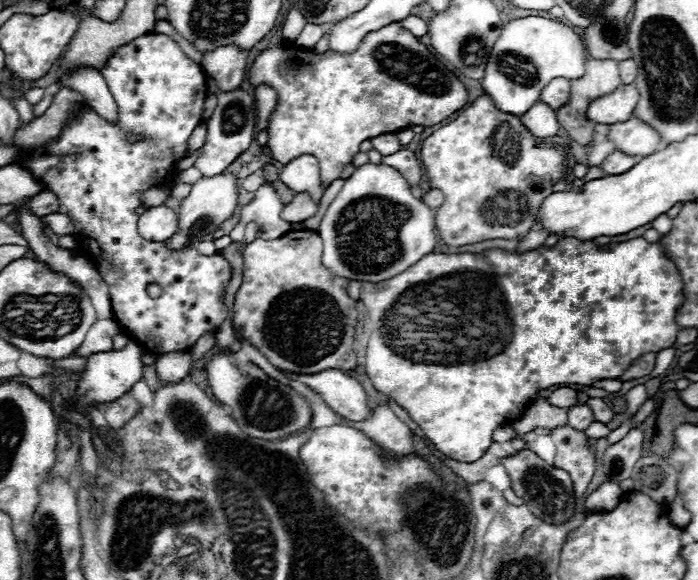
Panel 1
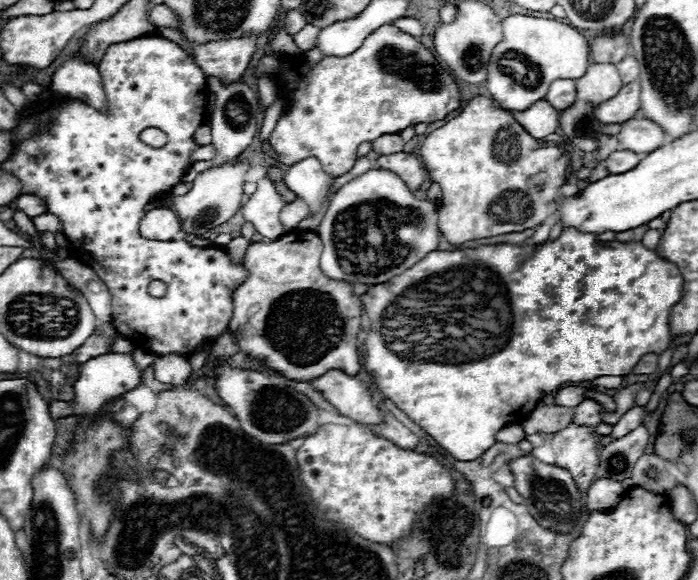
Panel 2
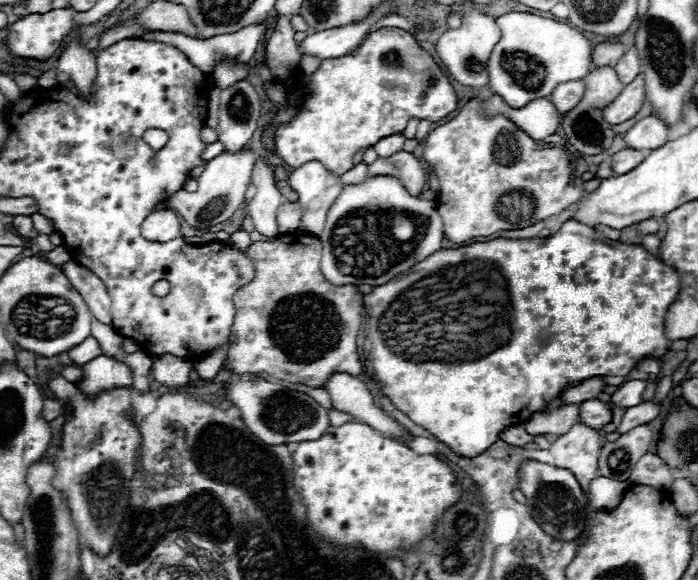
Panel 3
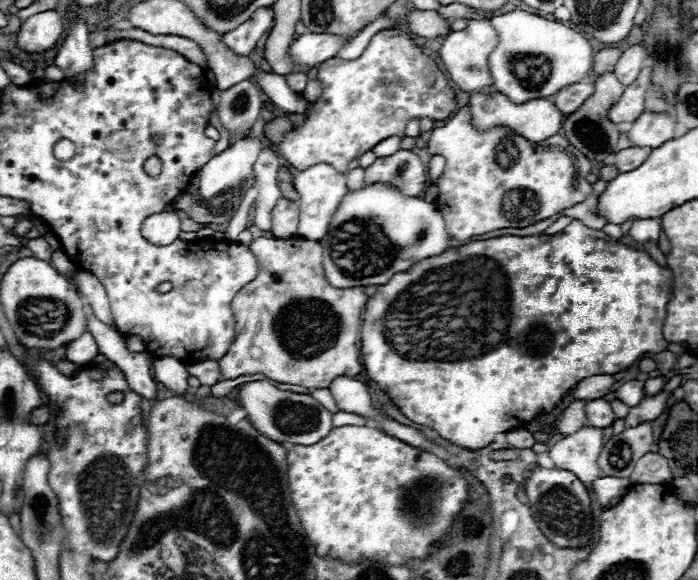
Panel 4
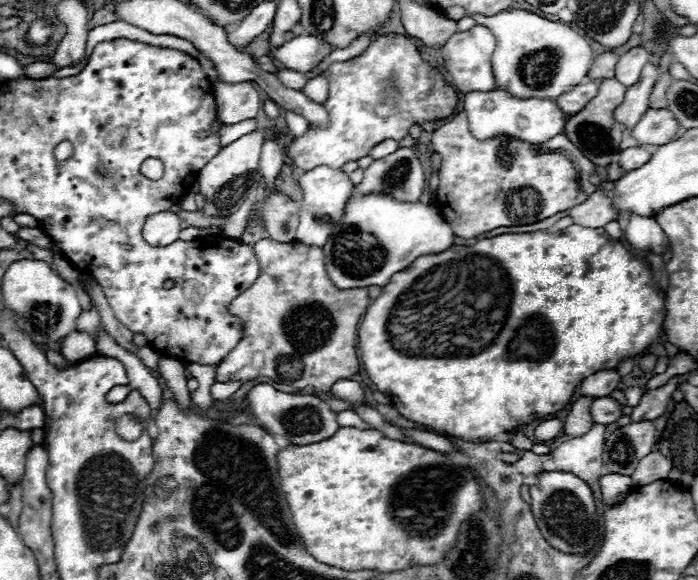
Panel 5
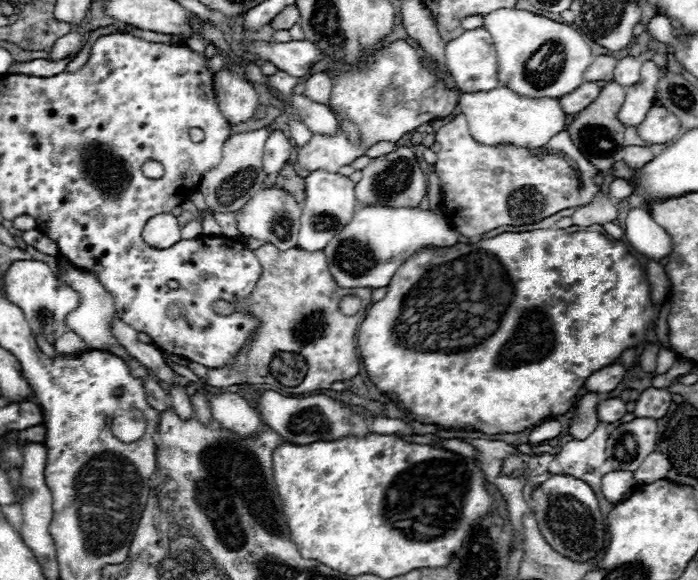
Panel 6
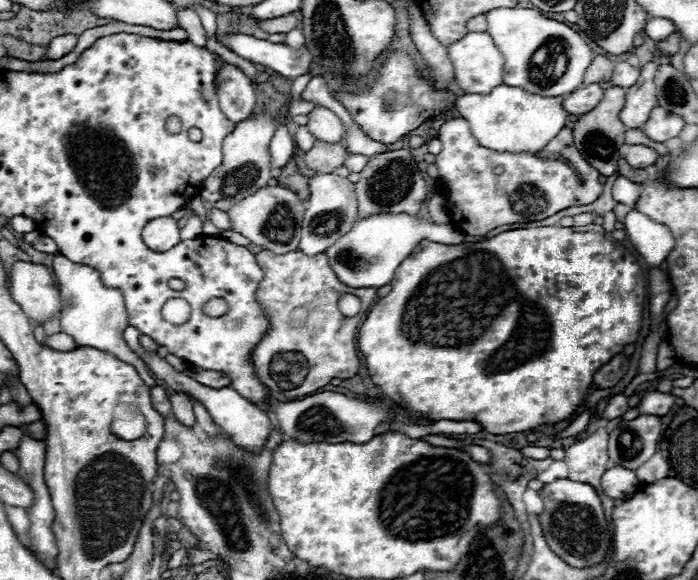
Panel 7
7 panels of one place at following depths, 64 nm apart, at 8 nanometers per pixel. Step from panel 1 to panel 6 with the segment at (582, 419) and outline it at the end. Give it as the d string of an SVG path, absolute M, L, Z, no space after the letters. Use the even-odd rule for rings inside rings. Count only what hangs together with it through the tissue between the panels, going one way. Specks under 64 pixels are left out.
M610 398L598 404L598 420L600 422L616 422L626 414L626 402L620 398Z

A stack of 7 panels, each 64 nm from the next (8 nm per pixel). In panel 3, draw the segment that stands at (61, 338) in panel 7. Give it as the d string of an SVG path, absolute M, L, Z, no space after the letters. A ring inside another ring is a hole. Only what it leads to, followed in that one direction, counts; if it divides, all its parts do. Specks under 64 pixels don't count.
M88 336L84 342L80 342L78 346L74 346L74 348L70 348L68 350L68 356L70 356L70 360L74 362L74 364L86 364L86 362L90 362L92 358L96 358L96 356L100 356L102 354L102 350L100 350L100 344L92 338L92 336Z

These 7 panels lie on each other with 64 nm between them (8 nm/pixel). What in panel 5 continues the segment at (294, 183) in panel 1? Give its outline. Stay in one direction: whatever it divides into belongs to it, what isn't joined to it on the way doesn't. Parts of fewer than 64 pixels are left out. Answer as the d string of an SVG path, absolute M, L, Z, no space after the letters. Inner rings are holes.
M318 166L300 176L300 188L304 192L302 208L300 208L300 226L296 232L296 240L306 246L322 248L324 242L334 234L334 226L342 220L344 208L348 200L354 196L354 186L342 170L334 170L328 166Z

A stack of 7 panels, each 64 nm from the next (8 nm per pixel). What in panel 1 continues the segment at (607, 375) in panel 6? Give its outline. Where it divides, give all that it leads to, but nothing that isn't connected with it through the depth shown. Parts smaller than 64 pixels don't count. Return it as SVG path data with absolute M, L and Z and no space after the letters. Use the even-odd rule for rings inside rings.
M558 388L548 396L548 402L558 408L572 408L578 404L578 392L572 388Z

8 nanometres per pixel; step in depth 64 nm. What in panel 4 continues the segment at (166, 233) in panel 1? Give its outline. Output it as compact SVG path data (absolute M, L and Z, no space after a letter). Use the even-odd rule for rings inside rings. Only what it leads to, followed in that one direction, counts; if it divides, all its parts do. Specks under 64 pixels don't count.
M176 212L152 214L142 224L142 236L156 246L172 244L174 240L178 240L178 234L180 234L180 218L176 216Z

